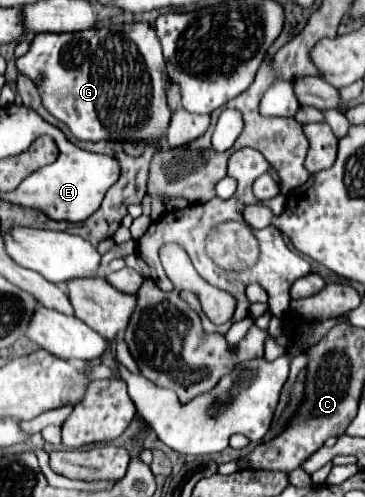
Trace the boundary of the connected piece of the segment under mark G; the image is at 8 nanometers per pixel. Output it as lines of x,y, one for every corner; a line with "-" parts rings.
148,22
110,24
110,26
88,28
88,30
80,30
80,32
64,32
64,34
36,34
36,38
30,44
28,54
18,58
16,66
18,66
18,72
26,74
32,82
36,82
46,110
52,116
56,116
60,122
64,122
70,128
70,132
80,140
92,140
92,142
98,142
102,138
104,140
160,140
160,138
166,136
166,128
168,128
168,122
170,122
170,108
166,104
166,88
170,86
170,78
166,74
166,62
164,62
164,56
162,56
158,36

